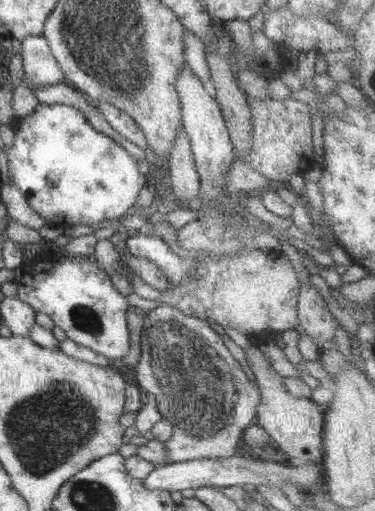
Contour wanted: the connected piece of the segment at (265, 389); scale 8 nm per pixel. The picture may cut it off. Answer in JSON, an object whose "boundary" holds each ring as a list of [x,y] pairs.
{"boundary":[[[244,347],[250,368],[256,377],[261,402],[256,407],[255,423],[266,430],[274,444],[274,448],[283,454],[291,463],[318,462],[324,457],[322,440],[324,410],[310,398],[294,397],[283,385],[283,377],[270,368],[270,361],[258,347]]]}

